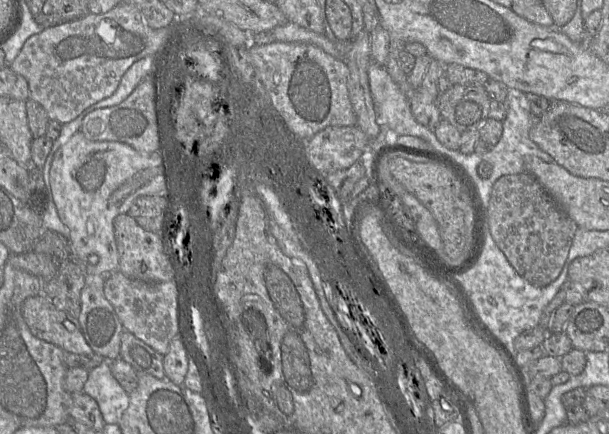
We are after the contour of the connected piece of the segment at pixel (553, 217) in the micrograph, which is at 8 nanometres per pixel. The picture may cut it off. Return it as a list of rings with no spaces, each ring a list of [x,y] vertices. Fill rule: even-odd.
[[[530,173],[503,175],[494,183],[487,218],[497,246],[516,272],[529,283],[545,287],[560,275],[578,225]]]

